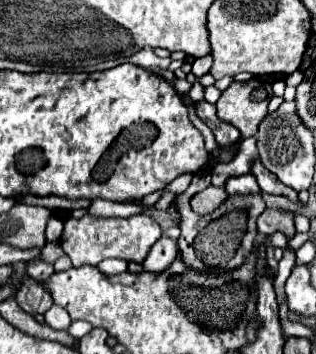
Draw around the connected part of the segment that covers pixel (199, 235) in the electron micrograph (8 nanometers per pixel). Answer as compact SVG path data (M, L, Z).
M180 194L174 200L174 208L180 212L182 218L180 222L182 234L178 238L178 248L182 254L180 258L188 268L196 272L204 272L208 268L226 266L236 254L240 254L238 264L246 260L246 256L254 248L254 240L258 234L256 220L266 210L266 204L262 200L262 194L246 194L246 196L236 194L236 196L228 196L214 212L198 216L192 212L190 204L184 204L184 194Z

